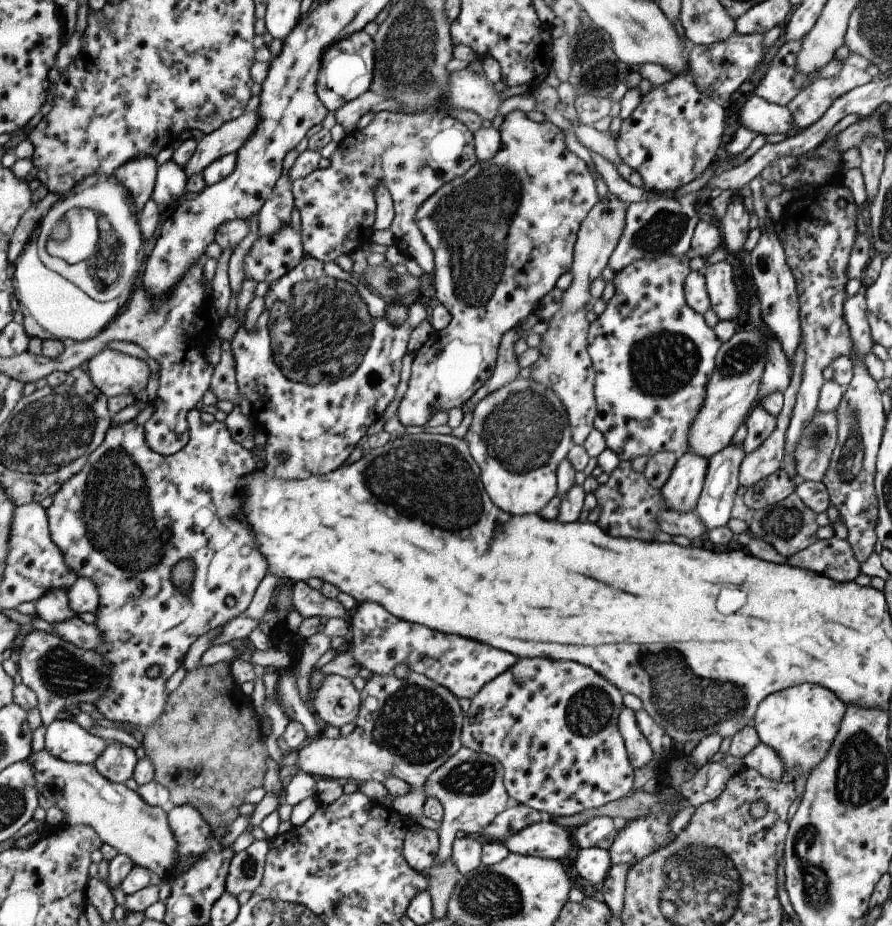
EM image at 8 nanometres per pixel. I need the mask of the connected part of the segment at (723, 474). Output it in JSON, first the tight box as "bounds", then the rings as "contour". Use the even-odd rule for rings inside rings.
{"bounds":[694,443,744,531],"contour":[[[729,443],[723,450],[720,450],[707,460],[706,475],[696,502],[696,507],[694,508],[694,514],[699,517],[706,531],[725,526],[727,520],[730,518],[729,509],[733,504],[733,497],[736,493],[740,492],[738,486],[738,468],[743,460],[744,453],[742,444],[735,445]]]}

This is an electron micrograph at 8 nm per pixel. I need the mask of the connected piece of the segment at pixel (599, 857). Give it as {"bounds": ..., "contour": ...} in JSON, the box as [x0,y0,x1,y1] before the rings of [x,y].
{"bounds":[573,847,612,885],"contour":[[[599,847],[579,849],[573,863],[575,872],[593,885],[603,882],[612,865],[609,853]]]}

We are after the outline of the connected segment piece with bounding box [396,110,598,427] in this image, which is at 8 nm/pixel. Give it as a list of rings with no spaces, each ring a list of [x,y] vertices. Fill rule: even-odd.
[[[513,110],[502,118],[498,131],[500,134],[500,143],[496,151],[492,154],[492,157],[486,162],[478,162],[476,160],[462,175],[443,184],[441,188],[438,188],[429,198],[425,199],[425,202],[422,202],[417,207],[414,216],[415,224],[419,232],[423,235],[427,246],[431,248],[434,254],[432,287],[435,294],[433,296],[445,307],[445,310],[449,311],[450,321],[443,330],[429,335],[421,347],[414,351],[407,389],[396,410],[397,420],[404,427],[423,426],[437,410],[448,411],[453,407],[460,407],[466,400],[469,400],[469,397],[478,388],[481,388],[487,382],[487,379],[493,372],[497,349],[503,334],[509,330],[516,330],[521,320],[527,314],[534,312],[537,302],[554,287],[555,280],[561,274],[570,272],[572,252],[578,228],[587,212],[598,201],[593,177],[586,162],[582,161],[581,158],[577,158],[577,155],[570,153],[566,149],[563,140],[564,134],[553,123],[549,121],[534,122],[529,120],[522,111]]]

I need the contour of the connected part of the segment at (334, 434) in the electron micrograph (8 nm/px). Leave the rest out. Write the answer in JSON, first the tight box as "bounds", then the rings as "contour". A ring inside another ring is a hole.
{"bounds":[230,256,425,480],"contour":[[[304,256],[289,272],[283,276],[276,278],[267,285],[266,293],[263,296],[264,308],[255,322],[255,330],[253,332],[246,330],[242,325],[233,332],[230,339],[231,356],[233,357],[233,370],[235,371],[235,380],[238,394],[247,398],[250,404],[250,415],[253,420],[258,423],[258,428],[264,432],[266,436],[266,444],[264,445],[265,465],[262,474],[268,479],[269,477],[280,478],[281,480],[303,480],[307,476],[322,475],[335,470],[347,460],[347,457],[359,439],[365,434],[365,431],[375,420],[379,419],[383,410],[395,394],[395,387],[399,382],[399,369],[401,366],[401,358],[406,353],[406,342],[409,334],[413,332],[418,324],[425,320],[425,309],[422,304],[414,303],[407,308],[407,318],[401,326],[391,326],[384,317],[384,308],[387,306],[379,295],[371,292],[360,276],[353,272],[343,271],[334,263],[322,263],[309,256]],[[283,450],[287,452],[287,460],[278,462],[275,454]]]}

